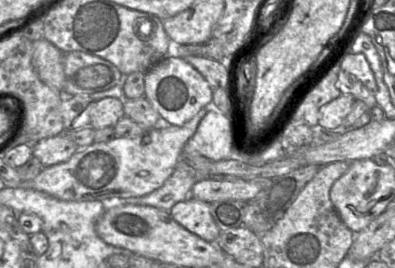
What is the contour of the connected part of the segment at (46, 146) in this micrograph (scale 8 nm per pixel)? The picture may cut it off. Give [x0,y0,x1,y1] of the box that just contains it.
[33,132,78,167]

